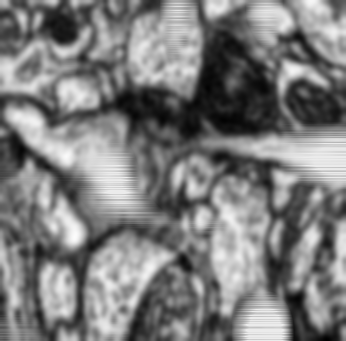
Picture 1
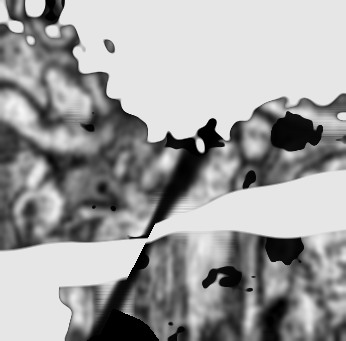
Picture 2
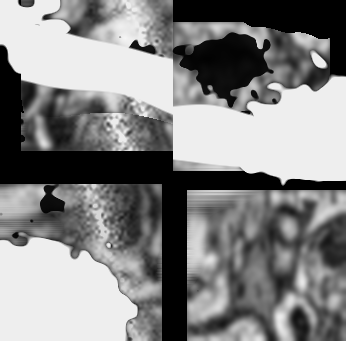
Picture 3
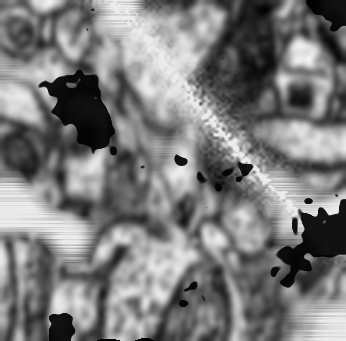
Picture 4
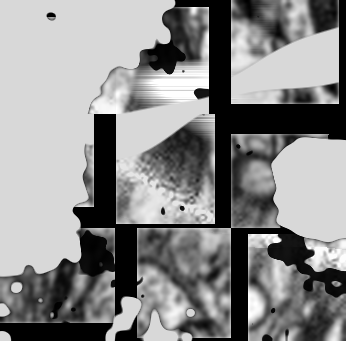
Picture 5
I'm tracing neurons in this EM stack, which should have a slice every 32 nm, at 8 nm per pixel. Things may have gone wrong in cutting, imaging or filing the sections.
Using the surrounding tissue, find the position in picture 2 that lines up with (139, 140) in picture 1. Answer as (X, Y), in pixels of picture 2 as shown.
(128, 140)

